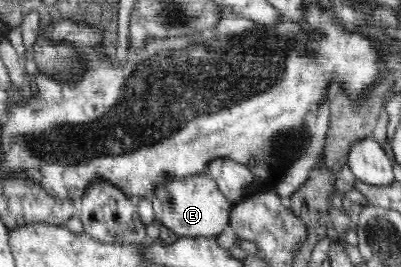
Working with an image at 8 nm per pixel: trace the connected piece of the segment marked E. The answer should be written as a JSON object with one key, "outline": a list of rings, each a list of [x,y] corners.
{"outline":[[[208,172],[163,180],[154,187],[151,196],[155,219],[177,236],[215,238],[229,223],[232,203],[220,192]]]}

